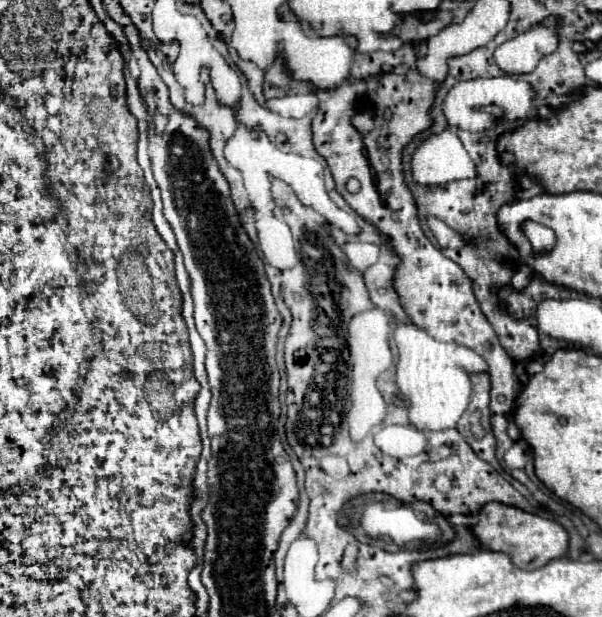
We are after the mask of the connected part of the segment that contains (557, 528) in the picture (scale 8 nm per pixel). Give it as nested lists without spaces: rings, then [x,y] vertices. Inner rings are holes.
[[[503,503],[483,505],[479,511],[479,521],[471,531],[481,547],[509,555],[511,561],[521,569],[539,569],[545,563],[563,557],[567,551],[567,533],[559,523]]]

